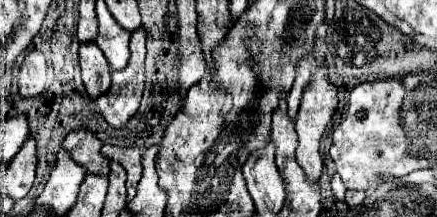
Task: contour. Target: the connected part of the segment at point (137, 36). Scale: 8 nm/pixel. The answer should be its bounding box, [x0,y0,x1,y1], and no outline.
[97,29,145,129]

